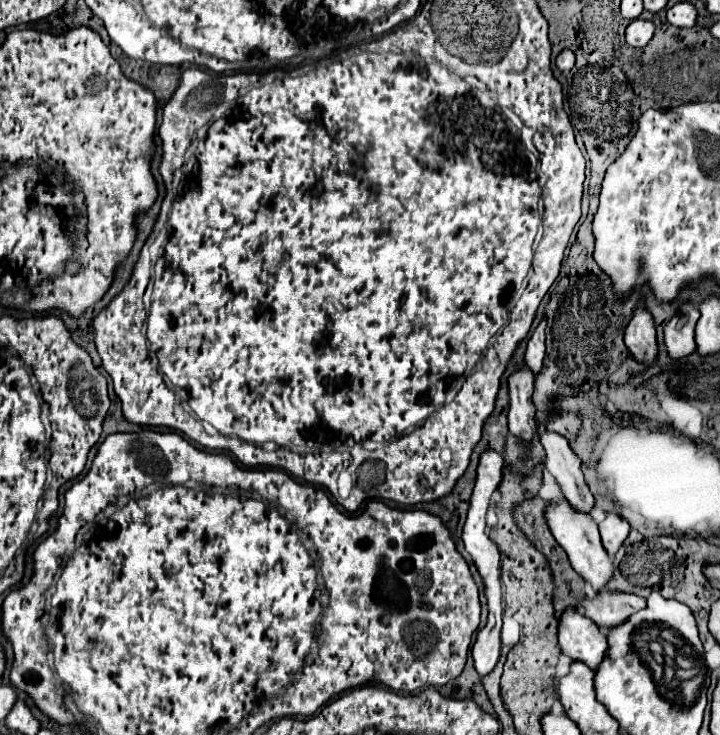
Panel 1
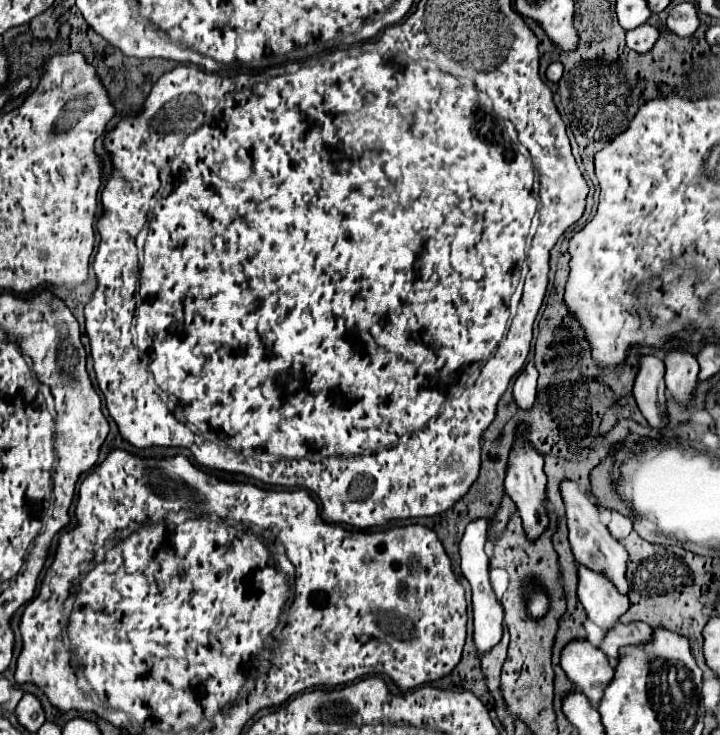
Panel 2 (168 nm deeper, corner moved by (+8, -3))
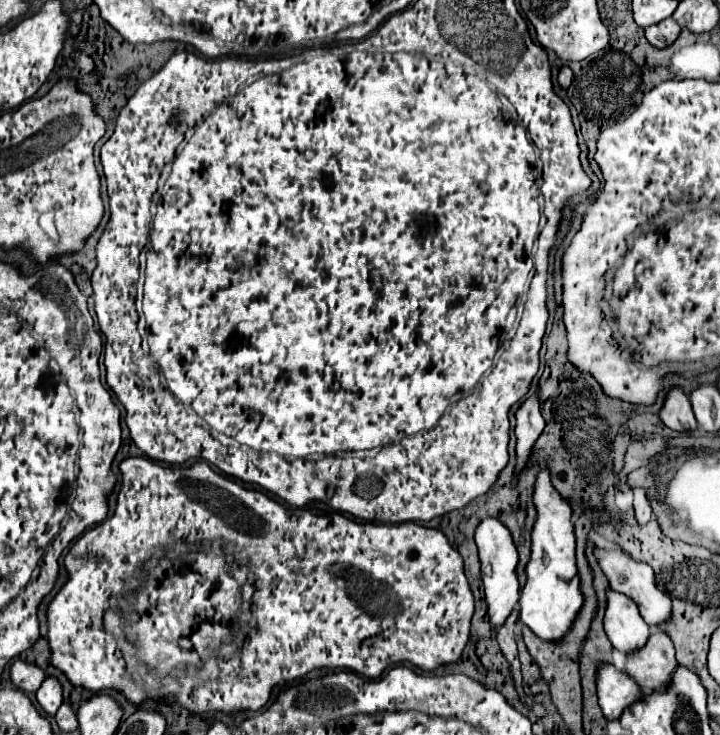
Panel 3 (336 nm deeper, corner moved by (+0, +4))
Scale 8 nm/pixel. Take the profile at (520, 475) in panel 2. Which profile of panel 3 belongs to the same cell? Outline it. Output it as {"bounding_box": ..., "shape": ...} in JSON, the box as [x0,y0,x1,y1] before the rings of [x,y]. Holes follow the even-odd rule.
{"bounding_box":[520,467,582,641],"shape":[[[542,467],[534,481],[536,521],[532,527],[532,551],[526,565],[526,585],[520,591],[520,621],[528,625],[540,639],[558,641],[570,629],[582,607],[580,579],[576,571],[576,541],[572,525],[572,509],[550,481],[550,469]]]}

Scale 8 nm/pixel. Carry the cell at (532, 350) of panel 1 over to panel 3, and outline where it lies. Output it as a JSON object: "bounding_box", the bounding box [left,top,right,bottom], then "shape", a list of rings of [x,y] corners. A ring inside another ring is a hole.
{"bounding_box":[516,389,546,469],"shape":[[[538,389],[526,399],[522,401],[522,405],[516,411],[516,455],[518,455],[518,465],[516,469],[522,469],[528,461],[530,449],[534,445],[534,441],[540,437],[542,429],[544,429],[546,421],[540,415],[540,399],[538,399]]]}

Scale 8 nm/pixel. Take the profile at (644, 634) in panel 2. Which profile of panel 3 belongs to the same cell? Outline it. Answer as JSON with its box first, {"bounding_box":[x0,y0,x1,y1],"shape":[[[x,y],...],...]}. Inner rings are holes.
{"bounding_box":[626,631,676,689],"shape":[[[652,631],[640,649],[626,655],[626,673],[644,689],[664,689],[676,665],[674,643],[660,631]]]}

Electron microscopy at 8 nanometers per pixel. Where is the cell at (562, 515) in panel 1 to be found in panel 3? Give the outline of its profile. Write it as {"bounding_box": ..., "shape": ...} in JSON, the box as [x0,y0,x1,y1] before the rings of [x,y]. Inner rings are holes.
{"bounding_box":[604,589,650,653],"shape":[[[606,589],[606,611],[604,611],[604,631],[612,645],[622,653],[630,653],[646,643],[650,627],[642,621],[638,607],[624,593]]]}

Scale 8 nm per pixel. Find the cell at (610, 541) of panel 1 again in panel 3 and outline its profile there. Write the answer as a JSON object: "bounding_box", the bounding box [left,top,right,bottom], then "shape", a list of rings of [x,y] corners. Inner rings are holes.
{"bounding_box":[634,489,652,525],"shape":[[[634,489],[634,517],[638,525],[644,525],[652,517],[652,509],[648,505],[648,497],[644,489]]]}

